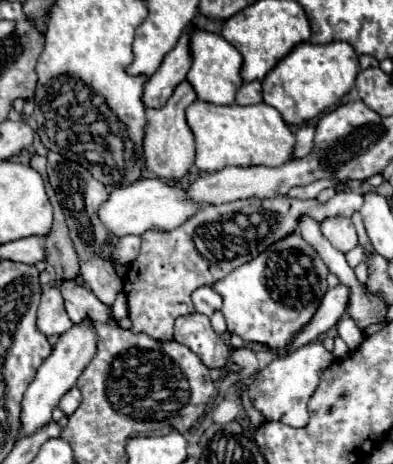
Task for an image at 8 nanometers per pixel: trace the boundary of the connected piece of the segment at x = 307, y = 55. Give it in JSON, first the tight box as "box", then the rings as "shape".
{"box":[262,41,358,125],"shape":[[[344,41],[328,45],[300,43],[264,77],[262,99],[270,107],[278,109],[286,125],[304,125],[322,115],[328,107],[336,105],[354,85],[358,71],[358,55]]]}

